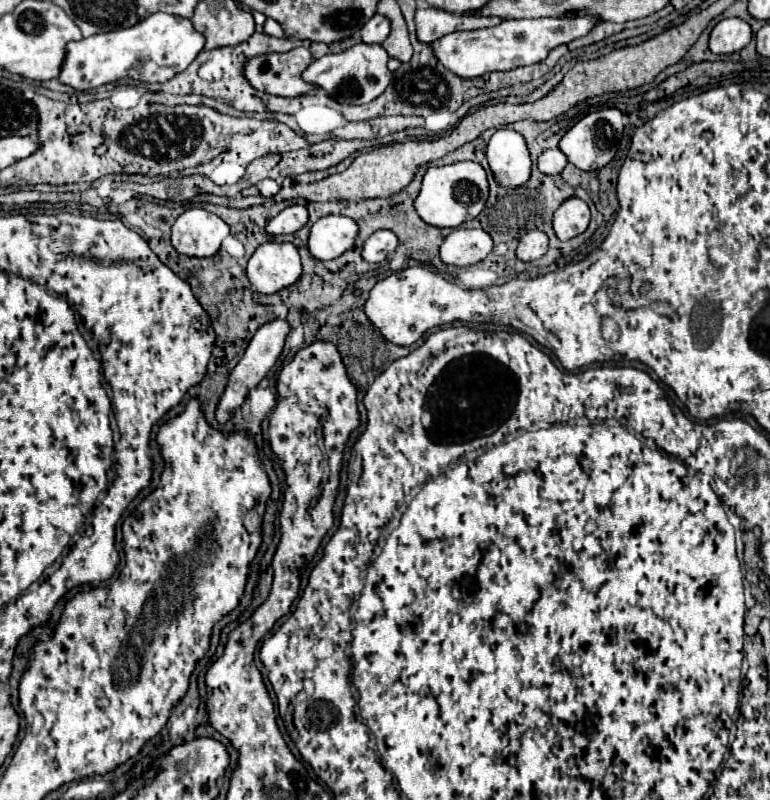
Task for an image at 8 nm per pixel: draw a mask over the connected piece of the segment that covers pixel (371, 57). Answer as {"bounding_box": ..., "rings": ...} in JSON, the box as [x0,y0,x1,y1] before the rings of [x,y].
{"bounding_box":[302,44,392,104],"rings":[[[356,44],[338,54],[326,54],[314,60],[304,72],[302,80],[322,88],[330,98],[340,104],[368,104],[378,98],[390,84],[392,72],[386,66],[388,54],[380,44]]]}

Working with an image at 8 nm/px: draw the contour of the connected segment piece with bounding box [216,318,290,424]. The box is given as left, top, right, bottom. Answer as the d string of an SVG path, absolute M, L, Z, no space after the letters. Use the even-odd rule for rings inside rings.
M276 318L276 320L268 322L268 324L264 324L264 326L252 336L252 340L250 340L250 344L248 344L244 356L242 356L240 362L234 366L234 370L232 370L232 374L230 374L230 378L228 378L228 386L226 386L226 390L224 390L224 394L222 394L220 402L218 402L216 420L218 420L220 424L226 424L228 420L232 420L234 412L236 412L236 410L244 404L244 400L248 398L250 388L256 388L258 382L260 382L260 380L268 374L268 370L274 366L274 362L278 360L278 356L280 356L280 352L282 352L282 348L284 348L284 340L286 340L288 332L290 332L288 322Z

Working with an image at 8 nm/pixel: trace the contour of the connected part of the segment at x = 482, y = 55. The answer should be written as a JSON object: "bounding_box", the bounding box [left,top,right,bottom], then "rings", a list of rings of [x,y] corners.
{"bounding_box":[432,16,598,78],"rings":[[[564,16],[564,18],[534,18],[534,20],[502,20],[494,28],[472,32],[452,32],[432,44],[438,60],[462,78],[476,78],[488,72],[504,72],[518,66],[542,62],[548,52],[560,44],[572,42],[588,34],[598,18],[594,16]]]}

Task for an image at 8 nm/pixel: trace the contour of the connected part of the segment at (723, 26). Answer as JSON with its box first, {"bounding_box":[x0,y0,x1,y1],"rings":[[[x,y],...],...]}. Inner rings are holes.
{"bounding_box":[710,18,752,54],"rings":[[[724,18],[710,32],[710,50],[714,54],[732,54],[742,50],[752,38],[750,24],[742,18]]]}

